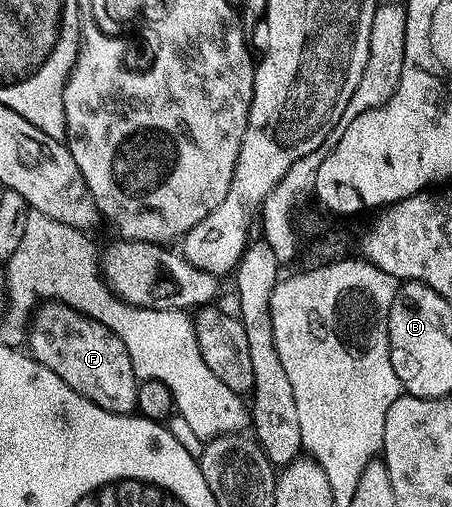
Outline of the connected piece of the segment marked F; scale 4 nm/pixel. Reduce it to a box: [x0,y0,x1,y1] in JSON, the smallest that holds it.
[25,300,140,414]

